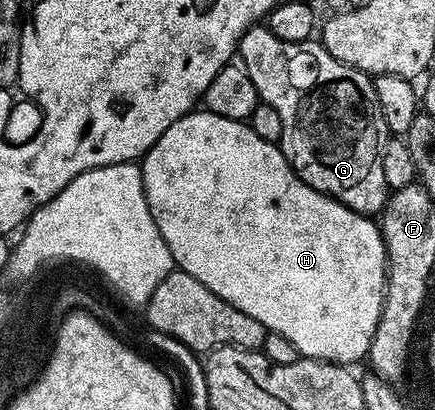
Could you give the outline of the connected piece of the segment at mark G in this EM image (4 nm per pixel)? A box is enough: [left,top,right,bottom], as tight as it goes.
[236,24,388,215]

